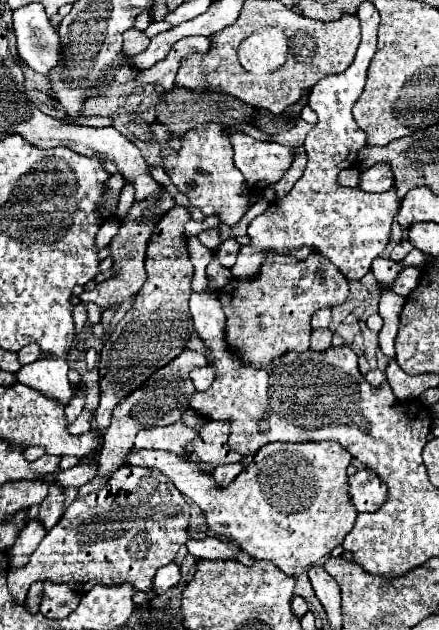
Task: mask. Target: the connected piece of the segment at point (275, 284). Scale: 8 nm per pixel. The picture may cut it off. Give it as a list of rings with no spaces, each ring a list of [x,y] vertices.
[[[267,253],[267,259],[255,279],[251,281],[233,279],[225,289],[219,291],[219,299],[227,315],[227,343],[235,351],[239,351],[243,363],[251,363],[255,367],[263,367],[287,351],[299,353],[307,351],[311,335],[311,315],[321,307],[341,305],[347,299],[347,293],[349,293],[347,279],[335,269],[331,261],[327,261],[327,257],[311,253],[311,257],[307,257],[305,261],[297,261],[287,255]]]

